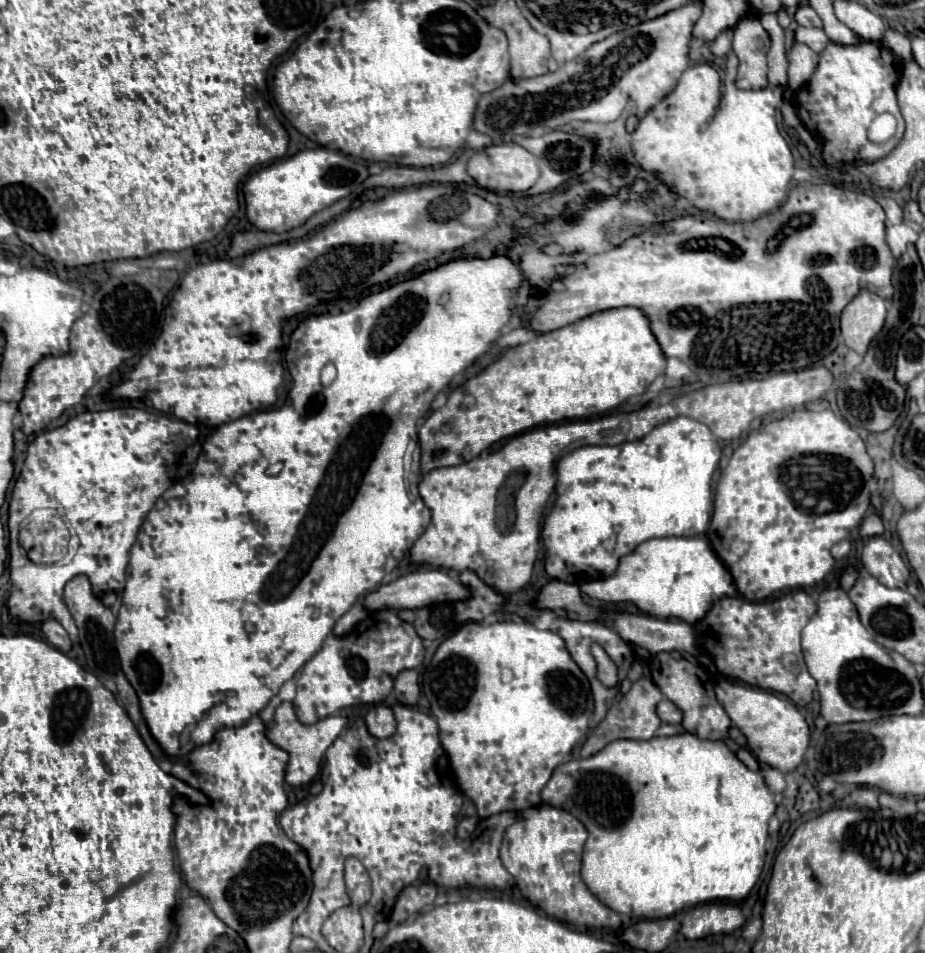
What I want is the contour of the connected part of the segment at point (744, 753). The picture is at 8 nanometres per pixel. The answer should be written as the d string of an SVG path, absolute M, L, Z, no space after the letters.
M740 748L738 750L738 758L750 768L750 770L754 770L754 772L760 772L760 764L758 764L758 760L750 754L750 750L748 748Z

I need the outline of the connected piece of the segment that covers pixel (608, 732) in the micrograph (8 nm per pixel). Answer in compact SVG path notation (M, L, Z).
M650 678L636 680L632 684L632 688L622 696L622 700L608 710L606 718L598 726L598 732L600 734L592 734L590 738L586 738L586 742L582 744L582 750L580 750L580 758L588 758L588 756L600 752L612 740L620 740L620 738L628 738L628 740L650 740L654 736L654 732L662 724L662 720L656 714L656 704L660 700L662 700L662 694L660 694L660 690L656 688L656 684Z

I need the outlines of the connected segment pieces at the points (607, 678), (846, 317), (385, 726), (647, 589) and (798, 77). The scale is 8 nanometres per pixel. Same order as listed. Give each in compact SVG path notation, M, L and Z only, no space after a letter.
M592 644L592 656L598 662L598 680L604 686L616 686L618 682L618 672L616 672L616 664L610 660L610 656L604 652L604 648L600 648L600 644Z
M860 290L840 316L840 328L846 346L864 356L872 338L882 330L886 314L888 302L884 298L868 290Z
M374 706L366 714L366 726L368 726L368 732L376 738L388 738L396 732L396 720L388 706Z
M656 538L646 540L644 544L636 546L628 556L620 558L618 570L602 580L592 580L580 586L582 594L588 594L590 598L602 600L602 602L632 602L638 606L644 614L652 614L656 618L670 618L672 614L678 614L680 620L688 624L696 624L706 616L706 612L712 608L712 604L724 596L734 596L736 586L730 576L730 572L724 568L720 558L714 554L710 544L702 538Z
M794 42L790 52L788 52L788 60L790 60L788 86L792 90L798 90L800 86L804 86L812 78L812 72L818 64L818 56L806 44L796 44Z

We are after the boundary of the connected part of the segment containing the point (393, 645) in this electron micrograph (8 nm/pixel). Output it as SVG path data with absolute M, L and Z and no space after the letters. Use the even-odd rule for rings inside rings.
M382 610L380 614L374 614L372 622L370 622L370 634L360 632L360 636L348 634L346 638L338 638L338 636L330 634L326 638L326 642L322 644L320 652L316 652L316 656L312 656L312 660L306 662L306 666L302 668L302 674L296 682L298 690L296 690L296 698L292 704L294 704L294 710L298 714L298 720L302 724L314 724L316 720L322 720L322 718L326 718L326 716L330 716L346 706L380 702L394 688L396 676L402 670L418 668L422 664L422 660L424 660L422 638L416 634L412 624L400 620L394 610Z

